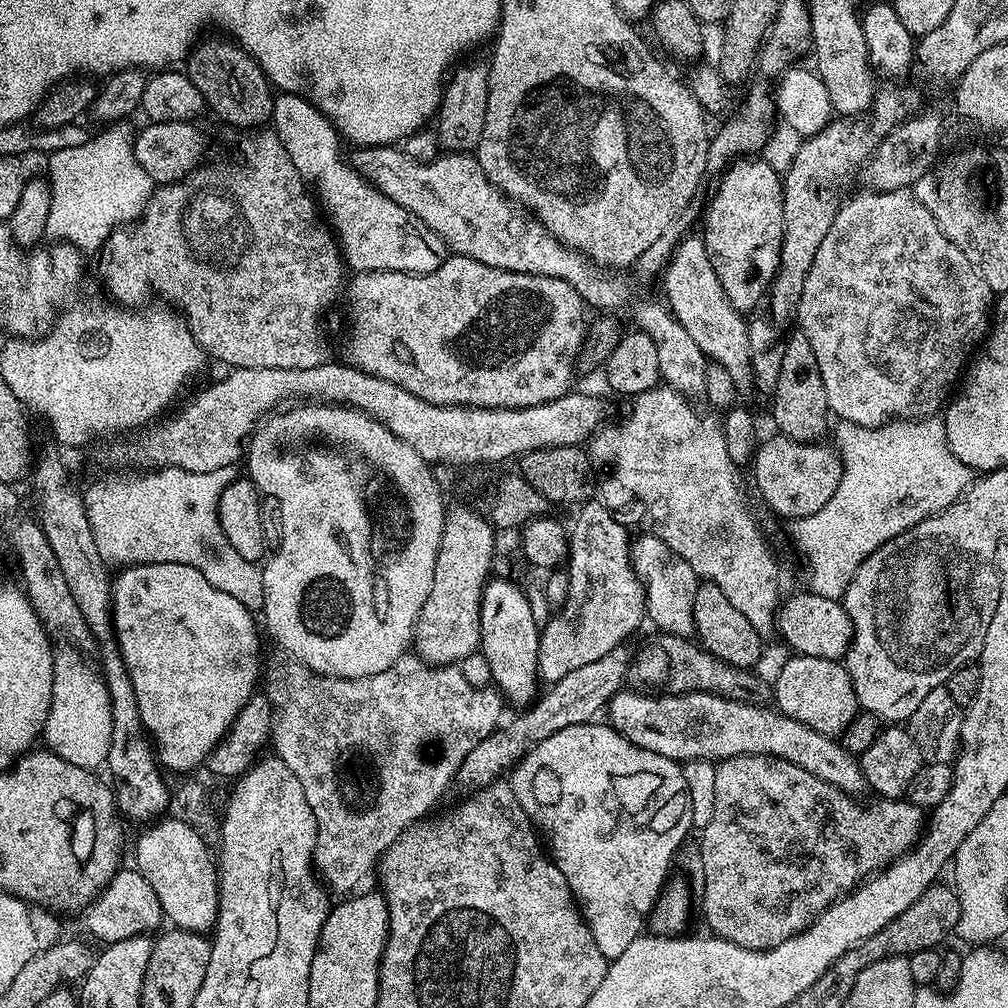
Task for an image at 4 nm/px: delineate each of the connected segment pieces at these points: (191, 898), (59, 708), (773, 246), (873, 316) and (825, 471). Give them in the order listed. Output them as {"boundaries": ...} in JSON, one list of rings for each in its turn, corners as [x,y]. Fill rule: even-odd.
{"boundaries":[[[[162,818],[151,823],[144,833],[136,840],[135,871],[141,872],[154,886],[154,894],[158,894],[158,902],[162,906],[169,925],[185,928],[191,932],[208,934],[216,927],[216,915],[220,909],[220,882],[218,879],[218,864],[208,853],[209,841],[192,828],[184,820],[177,818]]],[[[57,651],[52,665],[52,701],[42,740],[63,760],[83,768],[99,769],[107,761],[112,737],[112,703],[104,677],[76,652]]],[[[737,158],[724,169],[716,193],[708,200],[702,231],[710,266],[714,266],[726,298],[741,314],[748,314],[767,297],[778,270],[780,239],[784,236],[781,173],[776,173],[766,161],[756,159],[760,158]]],[[[906,188],[889,192],[864,191],[868,192],[860,192],[857,196],[850,197],[849,200],[847,197],[841,203],[826,238],[822,238],[822,246],[818,246],[818,254],[814,254],[814,263],[810,266],[810,274],[806,274],[806,286],[802,286],[798,320],[806,338],[810,338],[810,347],[814,349],[814,358],[818,358],[818,370],[822,374],[822,386],[826,386],[829,413],[840,420],[850,420],[867,428],[878,428],[893,418],[919,420],[926,416],[934,416],[945,407],[958,377],[965,371],[964,359],[968,355],[970,355],[969,357],[973,355],[974,349],[985,339],[986,333],[989,331],[990,313],[994,308],[994,294],[990,290],[990,286],[986,286],[986,282],[980,277],[978,270],[974,270],[974,266],[970,266],[966,254],[962,254],[962,250],[958,250],[958,246],[954,246],[954,242],[950,242],[950,238],[946,238],[946,234],[938,226],[934,214],[930,214],[930,210],[926,210],[926,206],[922,206],[922,202],[918,202],[915,191]]],[[[773,434],[757,447],[750,471],[756,475],[756,488],[761,498],[788,522],[818,514],[818,510],[830,502],[842,480],[842,462],[835,447],[828,445],[827,448],[824,442],[794,440],[779,434]]]]}

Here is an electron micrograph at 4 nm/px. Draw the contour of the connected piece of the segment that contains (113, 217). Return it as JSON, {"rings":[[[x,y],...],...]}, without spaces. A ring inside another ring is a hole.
{"rings":[[[127,123],[105,127],[105,132],[97,131],[92,139],[82,142],[82,146],[70,146],[70,150],[58,150],[47,157],[46,179],[52,185],[50,198],[50,218],[46,218],[46,233],[56,242],[73,244],[81,253],[89,254],[95,248],[103,249],[108,243],[112,229],[133,220],[139,220],[154,191],[154,181],[138,162],[133,133],[128,133]]]}

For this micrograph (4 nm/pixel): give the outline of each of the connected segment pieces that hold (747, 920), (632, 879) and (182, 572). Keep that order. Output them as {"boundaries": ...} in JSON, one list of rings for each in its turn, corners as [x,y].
{"boundaries":[[[[735,756],[729,760],[719,761],[714,774],[714,814],[710,814],[710,822],[706,822],[706,826],[699,833],[700,846],[698,845],[701,872],[704,875],[704,920],[712,927],[709,929],[723,940],[729,940],[743,948],[753,948],[759,952],[763,948],[773,948],[778,946],[778,942],[786,942],[786,938],[810,927],[818,914],[822,914],[836,900],[867,880],[873,872],[888,867],[902,853],[915,848],[926,824],[925,809],[919,808],[917,804],[911,804],[906,798],[880,798],[875,801],[877,804],[872,804],[869,808],[863,808],[860,802],[859,799],[838,790],[830,782],[814,778],[814,774],[802,770],[802,766],[794,766],[794,762],[786,762],[777,756]]],[[[589,722],[578,726],[566,726],[566,730],[558,730],[550,734],[550,738],[538,742],[518,761],[515,768],[511,769],[510,783],[514,798],[518,798],[518,806],[522,806],[522,810],[526,810],[526,814],[532,819],[533,825],[538,829],[550,853],[552,863],[558,866],[558,870],[562,870],[562,878],[566,878],[573,900],[579,902],[580,915],[587,922],[594,943],[598,945],[598,950],[602,950],[604,957],[611,962],[617,960],[625,952],[626,946],[630,946],[630,942],[634,942],[634,938],[638,938],[645,931],[646,918],[651,917],[652,909],[656,907],[656,900],[660,897],[660,891],[669,879],[668,867],[671,866],[675,856],[677,859],[685,843],[683,840],[687,838],[688,832],[693,831],[693,826],[683,767],[675,760],[662,758],[662,754],[654,754],[650,750],[642,750],[634,746],[634,742],[630,742],[621,732],[617,732],[611,723],[600,723]]],[[[162,562],[161,564],[133,564],[131,566],[124,566],[119,569],[120,577],[117,575],[115,579],[112,581],[112,621],[114,622],[114,626],[116,627],[116,641],[120,643],[120,653],[122,654],[122,658],[126,662],[126,666],[128,667],[128,673],[130,674],[130,678],[134,682],[134,694],[138,698],[138,710],[140,711],[140,717],[142,718],[142,722],[144,723],[144,727],[151,739],[155,741],[158,745],[158,758],[159,761],[167,768],[174,768],[178,772],[186,772],[190,768],[196,768],[205,763],[207,761],[208,755],[212,753],[213,748],[216,747],[216,743],[219,742],[224,735],[228,733],[228,731],[232,728],[232,723],[238,718],[238,714],[242,710],[242,706],[246,706],[246,702],[252,697],[257,695],[258,688],[256,688],[256,683],[261,683],[262,680],[262,668],[260,672],[260,636],[256,633],[256,624],[258,628],[258,620],[257,617],[253,614],[250,609],[242,604],[242,602],[238,602],[238,598],[234,598],[231,594],[226,594],[226,590],[222,590],[220,588],[219,583],[210,581],[204,577],[205,569],[203,567],[197,566],[195,564],[179,564],[178,562]]]]}

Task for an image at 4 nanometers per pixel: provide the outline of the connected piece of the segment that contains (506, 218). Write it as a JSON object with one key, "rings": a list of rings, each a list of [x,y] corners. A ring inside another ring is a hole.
{"rings":[[[364,146],[357,152],[360,153],[354,159],[354,166],[360,175],[398,202],[398,206],[416,215],[429,233],[437,232],[455,255],[469,256],[498,270],[529,272],[570,282],[589,309],[605,308],[608,311],[605,313],[621,321],[633,320],[636,323],[633,325],[652,339],[654,346],[658,346],[660,378],[667,387],[689,398],[703,393],[710,361],[667,303],[644,292],[636,293],[628,274],[605,270],[585,252],[568,247],[550,234],[535,212],[504,195],[490,182],[475,155],[453,152],[434,160],[418,161],[407,156],[400,146]]]}

